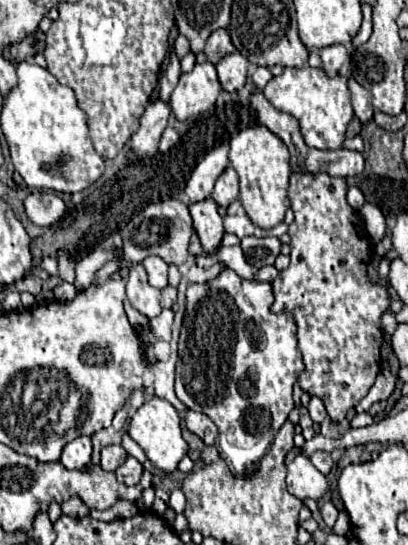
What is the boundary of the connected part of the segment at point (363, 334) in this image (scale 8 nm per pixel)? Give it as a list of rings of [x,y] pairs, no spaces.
[[[291,174],[289,202],[295,212],[295,220],[289,226],[291,262],[279,272],[279,278],[271,282],[275,296],[271,310],[277,314],[289,312],[295,318],[299,350],[305,364],[305,370],[299,374],[299,384],[305,392],[323,400],[327,414],[335,424],[345,422],[347,410],[359,404],[381,372],[381,316],[389,308],[387,290],[379,284],[371,284],[367,278],[371,246],[361,230],[359,214],[347,204],[345,194],[345,178],[333,178],[329,174]]]

